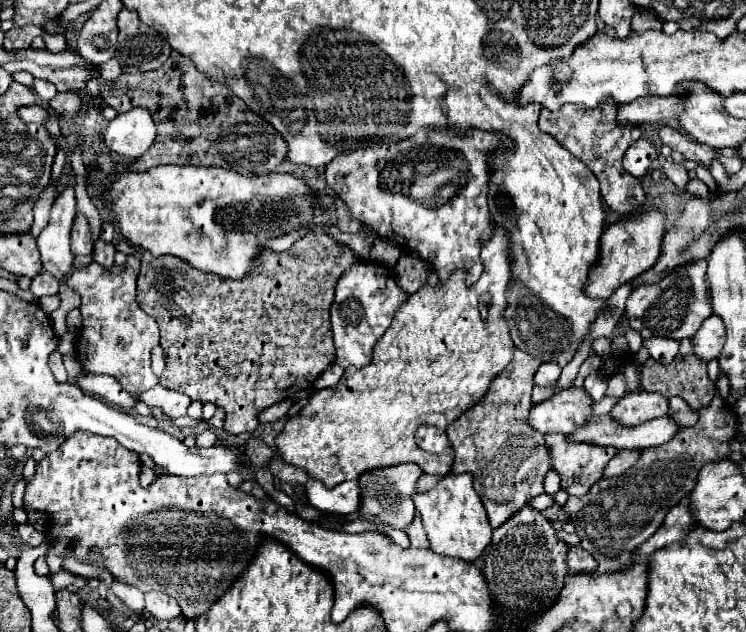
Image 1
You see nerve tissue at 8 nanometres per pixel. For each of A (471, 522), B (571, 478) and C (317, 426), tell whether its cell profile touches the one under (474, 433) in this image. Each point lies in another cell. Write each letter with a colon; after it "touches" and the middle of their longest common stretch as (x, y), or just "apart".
A: touches (478, 495)
B: touches (549, 450)
C: touches (486, 391)

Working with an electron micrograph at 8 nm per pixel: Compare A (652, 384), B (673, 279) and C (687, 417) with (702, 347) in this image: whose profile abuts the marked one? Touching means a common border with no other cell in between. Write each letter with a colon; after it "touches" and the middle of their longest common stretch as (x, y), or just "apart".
A: touches (700, 357)
B: touches (701, 324)
C: apart

